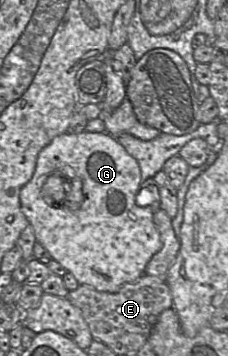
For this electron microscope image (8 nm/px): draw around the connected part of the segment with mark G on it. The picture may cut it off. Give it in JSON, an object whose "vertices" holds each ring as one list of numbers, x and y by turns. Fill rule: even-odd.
{"vertices":[[84,131,79,134,72,134,69,132,56,136,48,145,46,145,39,153,34,174,31,180,26,183,20,191,21,209,27,220,32,225,36,242,43,245,50,253,52,259,59,262,69,273,78,281,79,285,88,285,100,292,116,292,123,285,134,282,140,278,144,272,146,265,162,247,160,234,154,224,154,212,147,206,141,207,136,203,136,196,141,189,141,171,138,162,130,156,125,148,117,141,117,138,107,132,88,132],[63,174,68,177,68,187,66,190,66,199,62,203,50,203,45,197,45,190,43,190,43,182,51,176]]}

